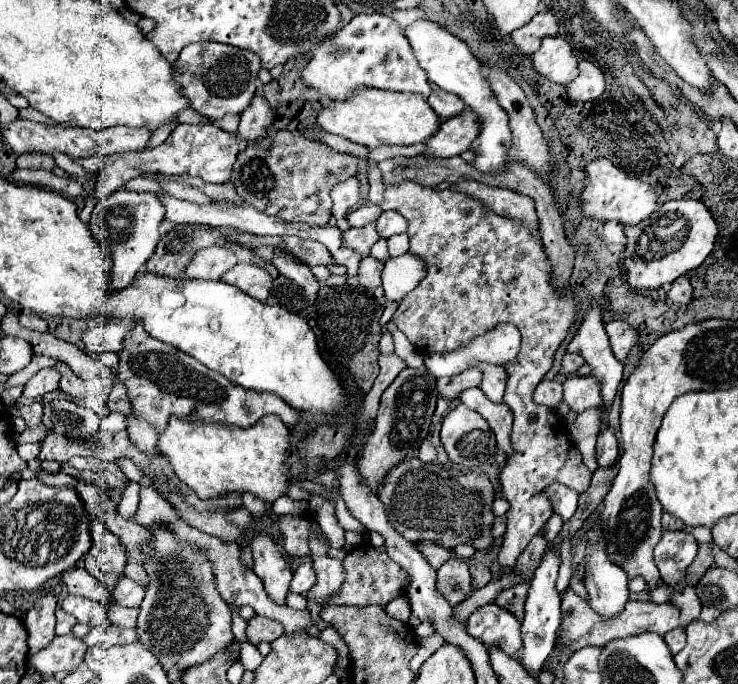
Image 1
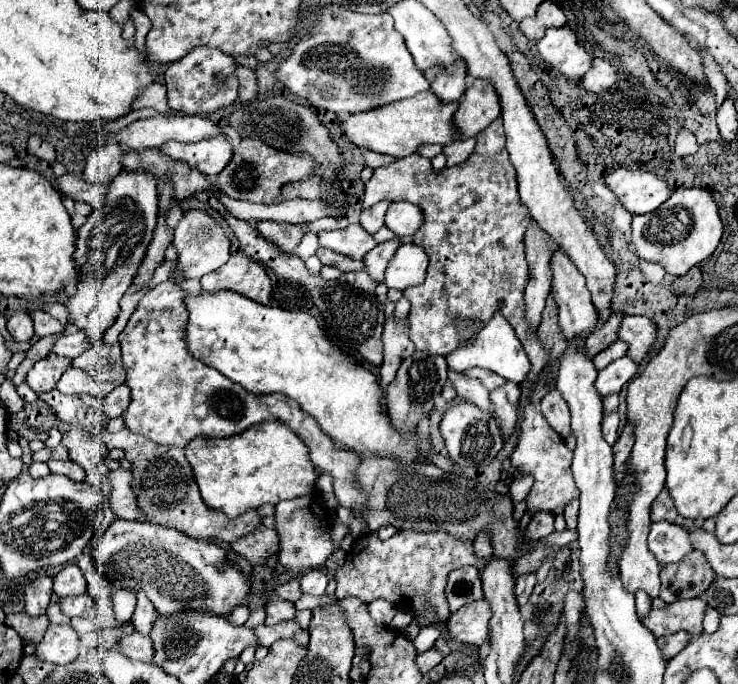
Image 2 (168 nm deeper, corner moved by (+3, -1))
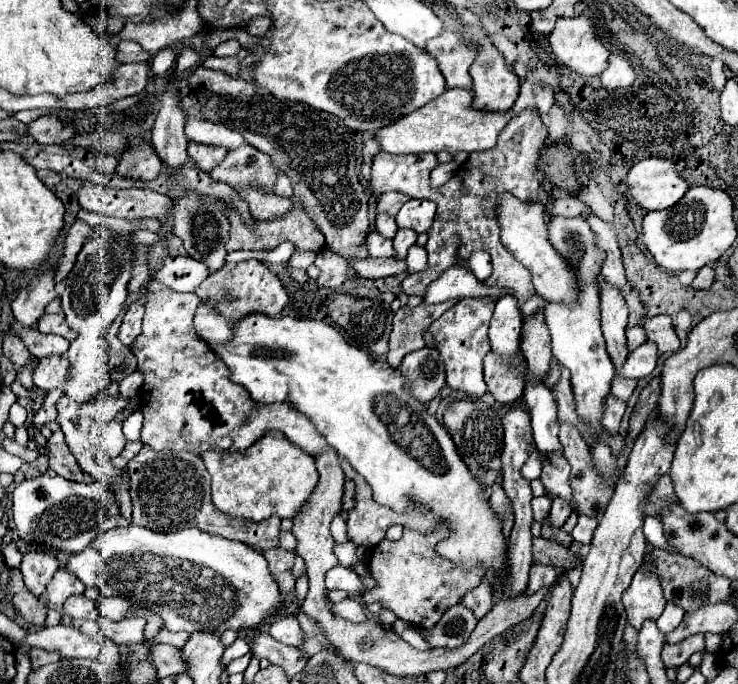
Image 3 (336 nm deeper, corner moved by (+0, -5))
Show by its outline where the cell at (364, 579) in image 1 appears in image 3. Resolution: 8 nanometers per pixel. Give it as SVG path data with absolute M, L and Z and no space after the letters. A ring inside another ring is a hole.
M440 525L432 533L418 533L406 529L400 541L388 541L388 539L380 541L372 549L368 563L372 577L376 579L376 587L366 591L362 601L366 605L378 601L382 607L394 611L394 615L404 623L420 629L432 629L436 621L442 617L442 613L448 607L460 603L464 595L472 591L476 585L480 585L480 579L484 577L484 569L464 571L458 565L440 559L434 547L446 535L448 529Z

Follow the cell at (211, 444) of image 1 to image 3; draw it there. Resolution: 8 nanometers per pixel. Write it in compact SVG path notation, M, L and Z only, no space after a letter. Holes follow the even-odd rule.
M266 433L260 441L248 447L244 453L228 451L206 451L202 453L206 469L212 477L212 503L222 513L232 517L244 517L262 521L272 515L292 519L308 503L316 483L318 471L314 457L292 445L284 433Z

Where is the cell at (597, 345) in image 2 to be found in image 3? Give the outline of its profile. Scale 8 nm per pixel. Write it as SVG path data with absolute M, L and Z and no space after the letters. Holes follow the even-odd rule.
M630 289L630 291L626 293L626 305L628 305L628 309L630 309L628 325L634 327L634 325L638 325L638 323L644 319L644 305L642 305L640 293L638 293L636 289Z

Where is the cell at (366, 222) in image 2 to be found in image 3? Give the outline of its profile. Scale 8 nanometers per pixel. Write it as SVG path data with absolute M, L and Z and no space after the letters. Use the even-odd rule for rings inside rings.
M392 191L392 193L384 193L380 199L378 199L378 207L376 211L386 211L388 215L396 215L400 211L400 207L408 201L410 197L404 195L404 193L398 193L398 191Z

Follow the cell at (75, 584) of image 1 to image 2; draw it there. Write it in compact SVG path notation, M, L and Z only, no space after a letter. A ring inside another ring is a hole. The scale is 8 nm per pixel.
M67 563L55 577L53 577L53 591L57 597L69 595L83 595L87 593L87 581L77 563Z

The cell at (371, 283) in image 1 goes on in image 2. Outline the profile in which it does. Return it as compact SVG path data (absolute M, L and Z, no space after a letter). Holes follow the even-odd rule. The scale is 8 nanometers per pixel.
M395 237L393 241L385 241L385 243L377 245L375 249L371 249L371 251L361 259L363 265L365 265L365 271L369 273L371 279L383 283L385 267L387 267L387 263L389 263L389 259L393 257L393 253L397 251L397 247L399 247L399 241L397 241L397 237Z

